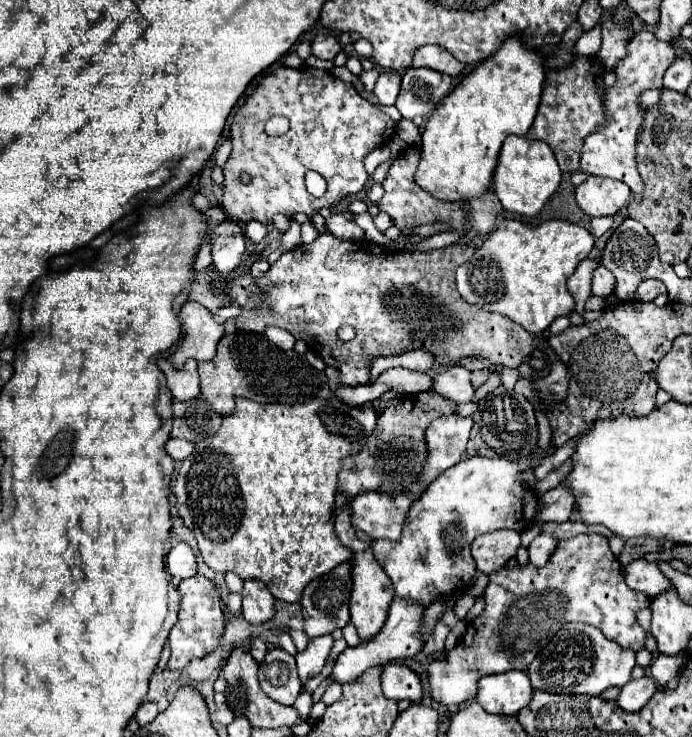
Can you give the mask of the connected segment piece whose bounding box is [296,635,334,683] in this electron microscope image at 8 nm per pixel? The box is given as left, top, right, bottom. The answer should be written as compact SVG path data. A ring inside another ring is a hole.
M332 635L326 637L316 637L310 639L308 647L304 651L296 653L296 667L298 667L298 677L302 683L306 683L310 677L318 675L326 663L326 657L332 649Z

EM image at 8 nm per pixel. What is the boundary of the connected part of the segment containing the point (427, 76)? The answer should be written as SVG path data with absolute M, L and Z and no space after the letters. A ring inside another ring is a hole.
M420 67L406 69L402 75L402 89L396 101L396 109L404 119L416 115L430 115L432 109L452 91L452 77Z

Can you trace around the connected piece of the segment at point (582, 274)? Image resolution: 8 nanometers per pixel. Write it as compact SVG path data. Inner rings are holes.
M584 259L576 267L574 275L568 279L568 289L576 297L576 311L578 313L584 311L584 303L592 295L592 271L596 269L596 265L598 265L598 261Z

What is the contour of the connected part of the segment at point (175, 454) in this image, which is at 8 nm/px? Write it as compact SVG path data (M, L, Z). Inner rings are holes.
M170 439L166 443L166 451L174 461L182 461L194 451L194 443L190 443L186 439Z

